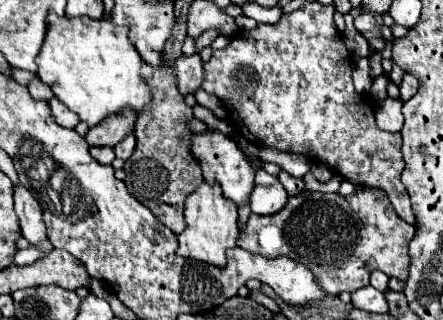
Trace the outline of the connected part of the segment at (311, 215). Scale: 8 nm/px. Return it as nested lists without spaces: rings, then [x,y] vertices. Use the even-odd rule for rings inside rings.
[[[361,189],[355,195],[361,195],[361,211],[353,211],[349,199],[339,193],[303,191],[291,197],[287,207],[273,217],[249,215],[245,227],[239,229],[237,247],[265,257],[285,255],[305,265],[329,295],[339,295],[341,291],[353,293],[369,285],[371,269],[405,281],[409,273],[407,251],[415,227],[397,217],[389,197],[381,189]]]

